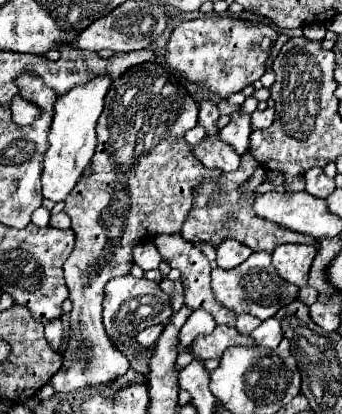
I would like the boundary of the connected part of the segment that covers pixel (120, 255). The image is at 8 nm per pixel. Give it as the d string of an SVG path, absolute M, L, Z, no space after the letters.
M141 63L139 67L131 67L131 71L125 71L111 83L105 95L103 113L97 121L97 147L91 159L91 173L81 175L71 195L67 195L63 209L63 213L71 217L71 229L75 233L75 247L63 265L73 309L69 319L71 331L63 351L63 367L49 381L57 393L69 393L87 385L107 383L127 371L127 357L113 345L101 323L103 287L109 279L127 275L131 271L131 249L135 249L135 243L153 239L159 233L181 233L181 227L191 213L195 189L199 183L207 179L219 179L223 175L221 171L207 169L203 163L195 161L187 141L183 139L185 131L197 125L197 113L199 105L191 99L179 79L157 63Z

